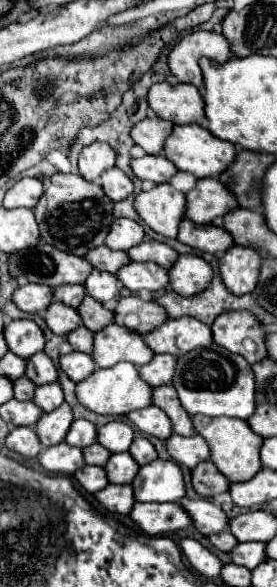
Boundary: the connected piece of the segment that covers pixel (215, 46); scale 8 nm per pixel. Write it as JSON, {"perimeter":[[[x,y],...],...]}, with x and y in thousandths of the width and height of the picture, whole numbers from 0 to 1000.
{"perimeter":[[[718,51],[675,58],[653,72],[639,72],[610,85],[603,112],[646,140],[697,143],[733,157],[733,126],[718,126],[718,109],[711,109],[726,95],[798,106],[798,102],[827,102],[841,92],[805,58]]]}

